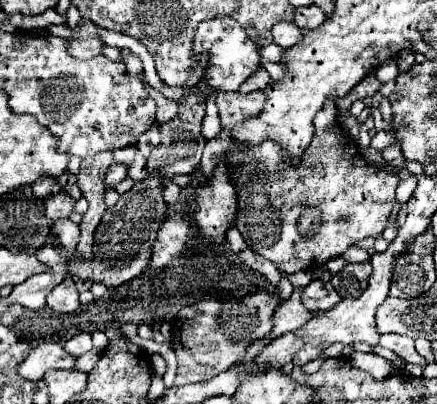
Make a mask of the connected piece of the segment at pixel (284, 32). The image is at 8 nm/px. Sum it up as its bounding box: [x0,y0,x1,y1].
[273,23,301,51]

